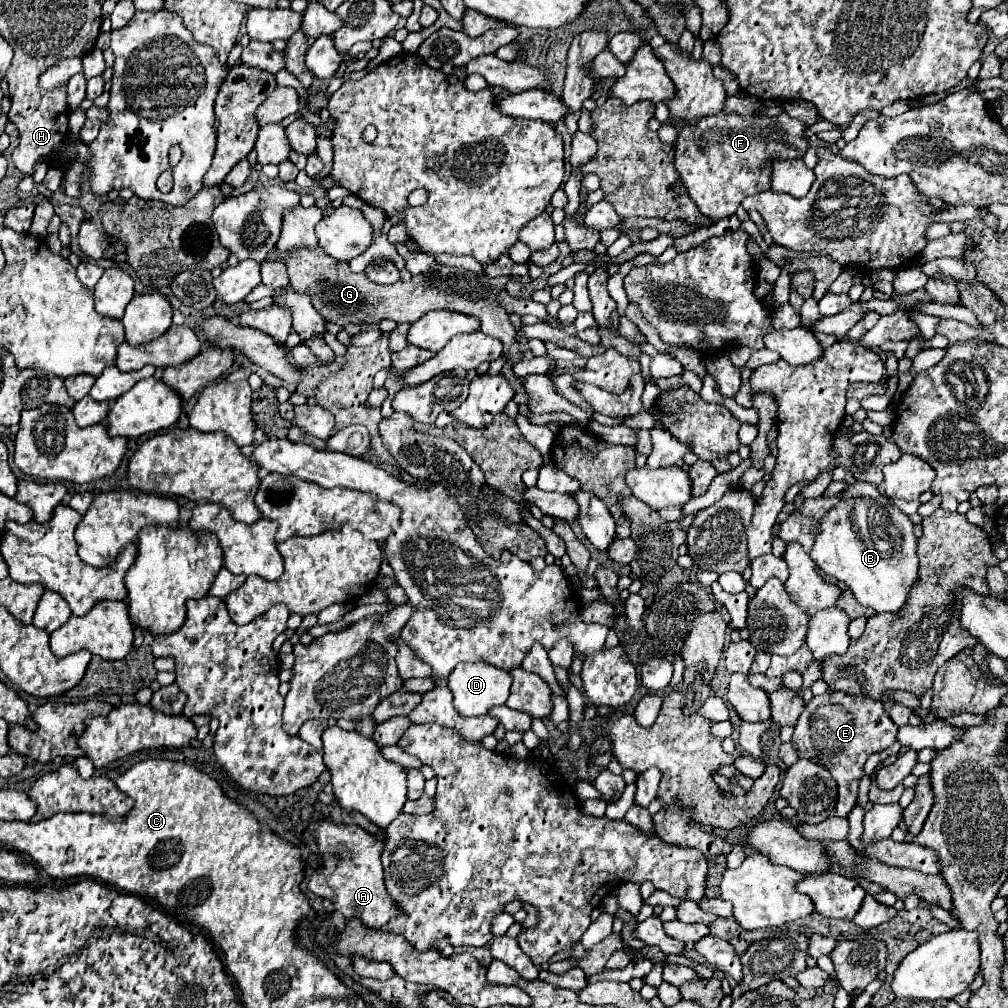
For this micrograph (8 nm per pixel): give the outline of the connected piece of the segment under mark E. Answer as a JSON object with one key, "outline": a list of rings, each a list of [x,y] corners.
{"outline":[[[828,690],[822,696],[814,696],[800,714],[792,744],[798,750],[800,758],[818,760],[824,768],[830,770],[832,778],[838,782],[838,804],[836,816],[848,816],[856,806],[858,782],[864,776],[864,762],[870,754],[880,752],[896,742],[898,726],[890,720],[884,706],[878,700],[868,696],[850,696],[846,692]]]}

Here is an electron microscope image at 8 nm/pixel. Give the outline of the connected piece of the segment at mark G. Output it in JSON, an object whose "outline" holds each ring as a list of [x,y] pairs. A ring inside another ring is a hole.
{"outline":[[[320,246],[314,250],[300,248],[292,252],[278,252],[276,248],[270,252],[268,260],[272,262],[284,262],[290,276],[290,286],[300,292],[308,294],[312,298],[314,308],[328,320],[338,326],[348,324],[378,324],[384,318],[394,320],[396,324],[402,322],[416,322],[430,310],[452,310],[476,316],[482,322],[482,332],[496,336],[504,344],[504,354],[512,366],[522,360],[522,344],[518,342],[518,332],[508,320],[506,308],[498,302],[498,294],[506,290],[506,276],[490,278],[490,276],[478,276],[470,270],[448,266],[448,264],[434,264],[428,272],[414,274],[408,282],[398,280],[394,284],[376,284],[366,278],[364,272],[356,274],[350,270],[348,262],[338,262],[330,258]],[[304,252],[308,252],[304,256]]]}

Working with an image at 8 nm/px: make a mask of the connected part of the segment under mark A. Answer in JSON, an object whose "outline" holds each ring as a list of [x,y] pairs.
{"outline":[[[320,822],[312,824],[310,830],[318,838],[318,848],[324,856],[324,868],[316,870],[308,882],[308,890],[320,898],[334,902],[336,910],[346,918],[360,918],[368,928],[382,928],[390,918],[400,916],[402,910],[390,898],[384,884],[384,872],[380,854],[384,848],[382,840],[376,840],[372,834],[358,826]]]}

